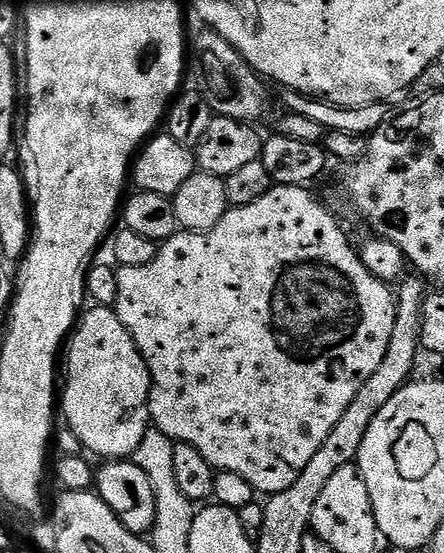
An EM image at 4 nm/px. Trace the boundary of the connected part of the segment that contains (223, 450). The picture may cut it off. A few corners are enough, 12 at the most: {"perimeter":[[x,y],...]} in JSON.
{"perimeter":[[307,187],[117,272],[150,424],[297,483],[395,293]]}

